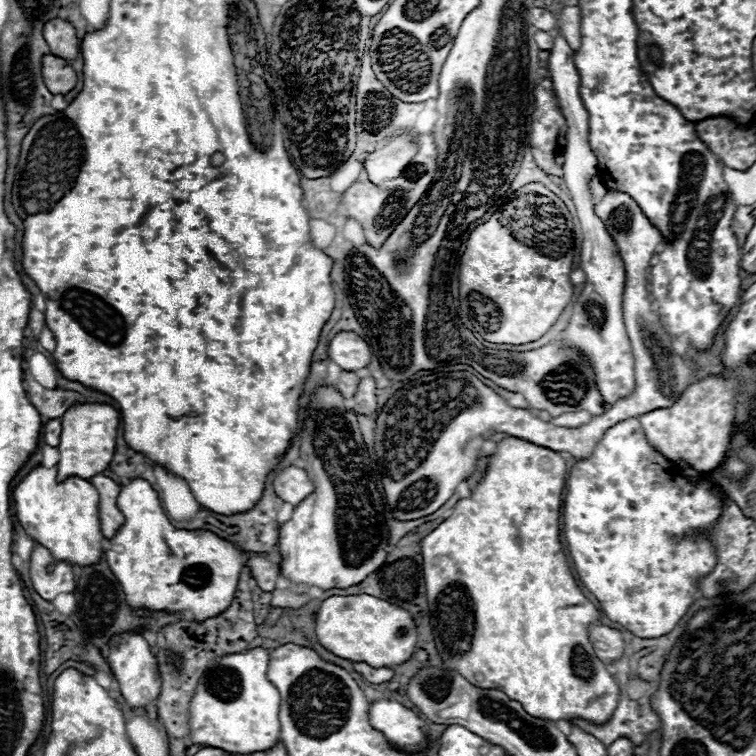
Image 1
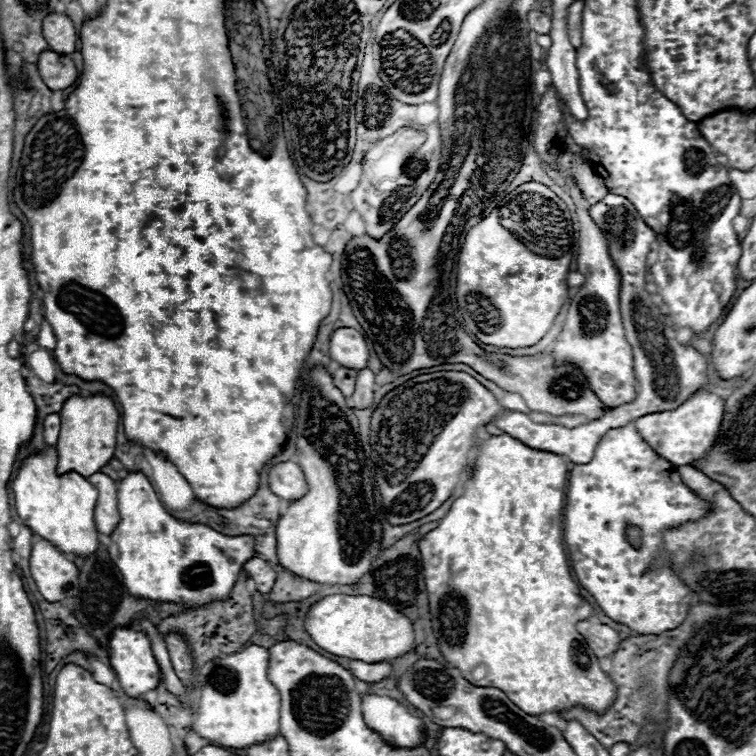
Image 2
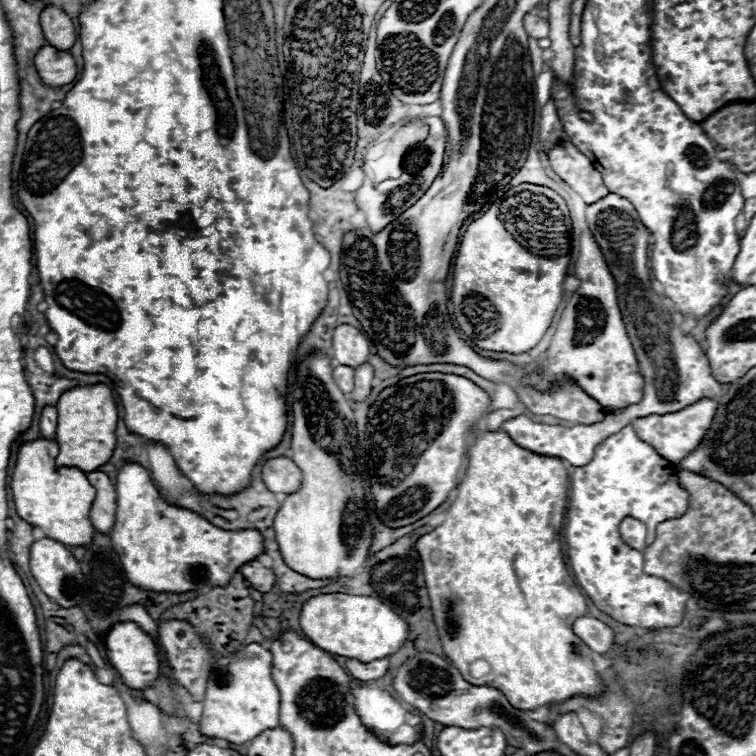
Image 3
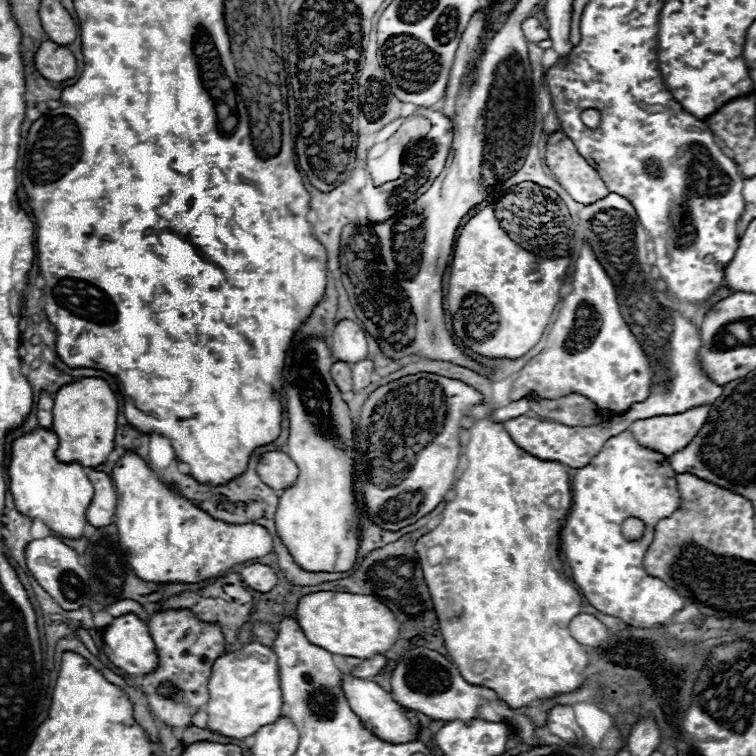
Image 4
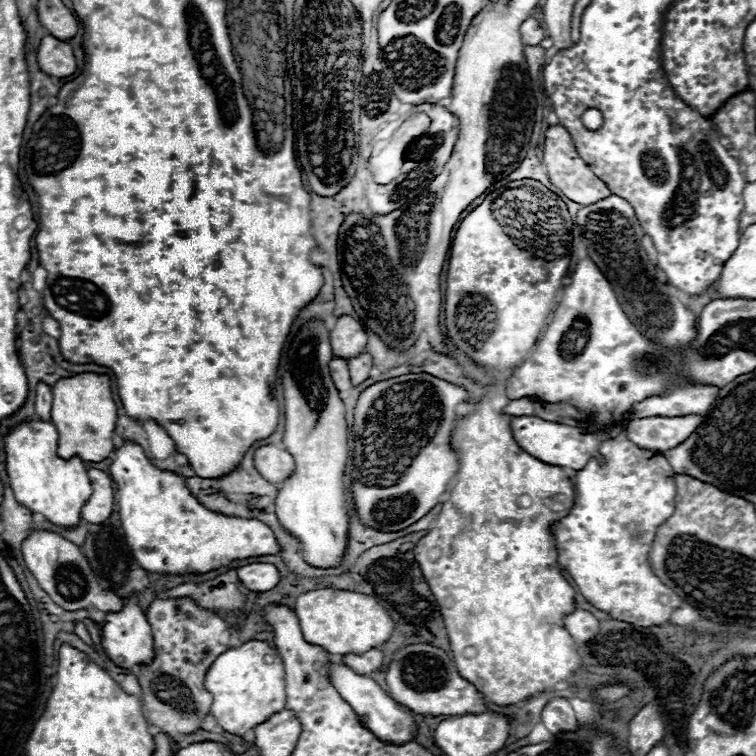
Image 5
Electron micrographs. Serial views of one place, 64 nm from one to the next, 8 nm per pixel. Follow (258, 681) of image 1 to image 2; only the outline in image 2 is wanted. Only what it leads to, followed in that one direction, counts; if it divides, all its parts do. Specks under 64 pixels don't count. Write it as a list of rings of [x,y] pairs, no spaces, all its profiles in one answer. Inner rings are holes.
[[[248,646],[242,652],[214,660],[208,684],[200,688],[198,708],[194,714],[194,732],[224,748],[248,748],[278,736],[280,694],[268,680],[270,654],[262,646]]]

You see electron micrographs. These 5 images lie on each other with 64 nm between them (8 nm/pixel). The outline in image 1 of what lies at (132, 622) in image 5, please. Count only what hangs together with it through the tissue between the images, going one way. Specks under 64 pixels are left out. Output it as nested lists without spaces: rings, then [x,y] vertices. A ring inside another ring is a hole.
[[[122,634],[118,636],[118,648],[112,648],[108,654],[108,666],[114,674],[114,678],[118,680],[120,692],[126,700],[126,704],[136,710],[136,708],[148,708],[150,702],[156,702],[156,698],[160,696],[160,674],[158,672],[158,662],[154,658],[154,654],[150,652],[148,642],[140,636],[140,634]]]

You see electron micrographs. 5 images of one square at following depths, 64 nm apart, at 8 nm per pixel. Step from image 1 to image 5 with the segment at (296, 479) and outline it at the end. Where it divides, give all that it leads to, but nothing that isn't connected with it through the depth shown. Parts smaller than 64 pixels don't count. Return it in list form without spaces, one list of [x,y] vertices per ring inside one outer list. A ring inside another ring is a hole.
[[[262,446],[254,452],[254,464],[262,478],[280,486],[294,472],[294,458],[280,446]]]

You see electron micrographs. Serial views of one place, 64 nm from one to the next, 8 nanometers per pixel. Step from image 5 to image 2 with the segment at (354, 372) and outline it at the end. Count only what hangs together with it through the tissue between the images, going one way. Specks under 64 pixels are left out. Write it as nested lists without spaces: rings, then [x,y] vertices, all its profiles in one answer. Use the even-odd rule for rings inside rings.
[[[364,368],[358,372],[358,380],[356,380],[356,390],[352,394],[354,400],[354,408],[370,408],[374,402],[374,374],[372,370]]]

